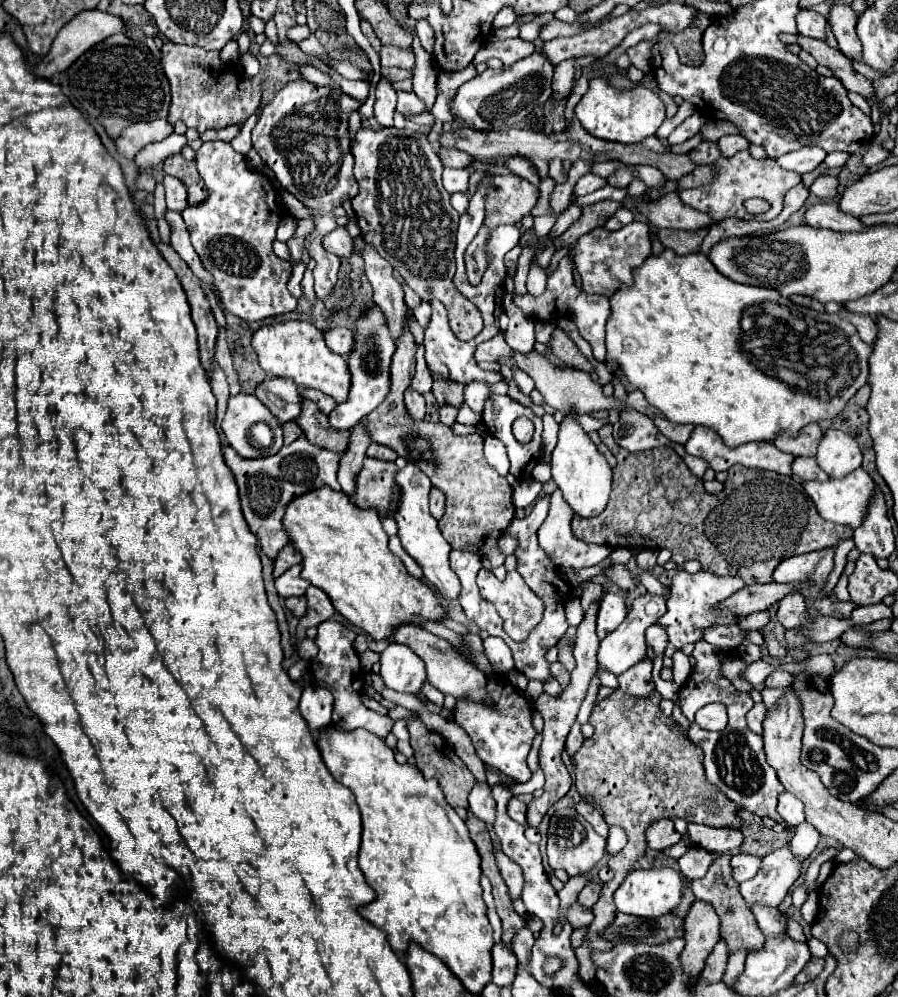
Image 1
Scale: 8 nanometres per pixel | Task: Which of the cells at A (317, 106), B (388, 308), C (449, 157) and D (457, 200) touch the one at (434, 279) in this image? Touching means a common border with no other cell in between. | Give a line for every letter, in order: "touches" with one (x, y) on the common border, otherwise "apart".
A: touches (353, 172)
B: touches (380, 254)
C: touches (439, 157)
D: touches (452, 205)

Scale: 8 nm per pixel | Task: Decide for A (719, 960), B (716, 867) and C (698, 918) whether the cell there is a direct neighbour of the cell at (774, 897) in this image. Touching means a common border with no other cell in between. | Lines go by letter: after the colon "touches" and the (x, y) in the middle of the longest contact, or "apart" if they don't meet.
A: apart
B: touches (743, 897)
C: apart

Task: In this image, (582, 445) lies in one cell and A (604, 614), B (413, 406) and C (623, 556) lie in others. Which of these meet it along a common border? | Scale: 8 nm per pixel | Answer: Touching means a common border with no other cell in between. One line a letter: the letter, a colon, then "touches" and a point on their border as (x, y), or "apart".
A: apart
B: apart
C: apart

